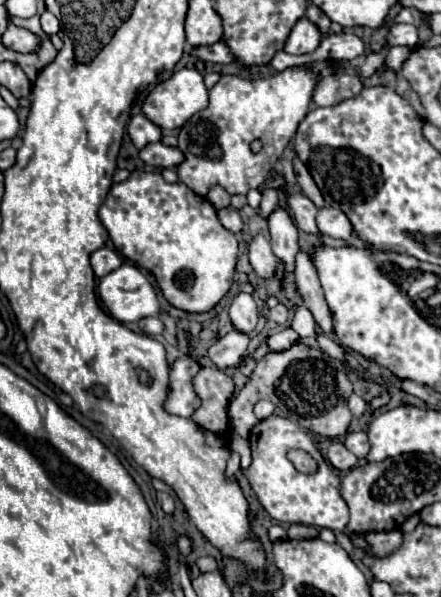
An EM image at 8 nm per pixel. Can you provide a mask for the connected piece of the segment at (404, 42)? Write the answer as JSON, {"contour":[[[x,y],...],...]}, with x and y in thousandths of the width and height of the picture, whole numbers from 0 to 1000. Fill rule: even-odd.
{"contour":[[[891,40],[878,57],[882,77],[946,77],[950,70],[950,50],[937,40]]]}

